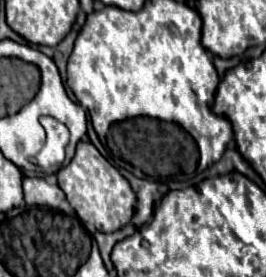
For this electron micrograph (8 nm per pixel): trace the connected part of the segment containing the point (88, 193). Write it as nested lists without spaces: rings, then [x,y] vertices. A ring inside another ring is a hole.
[[[83,139],[77,143],[75,157],[69,165],[59,169],[57,179],[69,205],[75,209],[79,220],[91,234],[96,231],[117,231],[131,221],[135,209],[135,193],[127,179],[93,147],[91,141]]]

